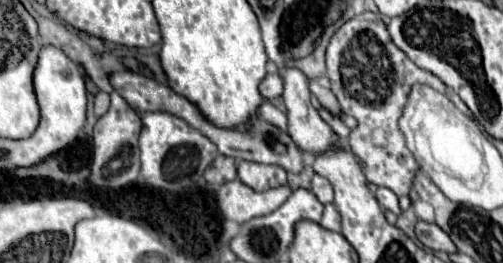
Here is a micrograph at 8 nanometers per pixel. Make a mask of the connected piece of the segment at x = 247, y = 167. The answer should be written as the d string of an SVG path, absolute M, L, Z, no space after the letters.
M240 161L238 163L238 179L256 191L266 191L278 185L284 185L286 171L278 165L264 165L254 161Z

